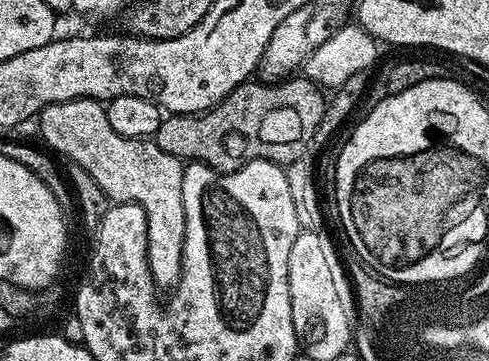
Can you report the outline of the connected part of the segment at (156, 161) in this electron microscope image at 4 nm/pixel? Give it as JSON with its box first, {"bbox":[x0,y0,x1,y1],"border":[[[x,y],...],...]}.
{"bbox":[36,99,186,289],"border":[[[73,99],[72,101],[64,101],[63,103],[53,103],[48,105],[37,116],[36,124],[42,130],[42,139],[47,143],[51,152],[59,151],[66,159],[71,159],[104,194],[110,198],[111,204],[116,203],[135,203],[144,209],[146,214],[146,232],[148,233],[148,265],[150,272],[154,278],[154,284],[159,289],[173,289],[178,286],[180,277],[182,276],[182,254],[184,253],[184,237],[186,236],[186,214],[184,213],[184,173],[186,168],[183,160],[172,157],[172,153],[164,153],[164,149],[160,149],[160,145],[156,145],[150,139],[129,139],[128,137],[120,137],[120,133],[116,133],[116,129],[112,129],[112,125],[108,125],[108,117],[106,116],[105,106],[97,99]]]}

